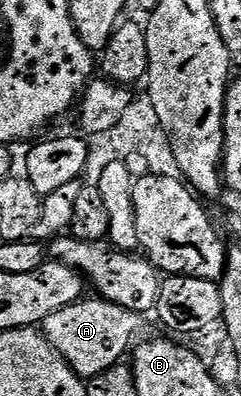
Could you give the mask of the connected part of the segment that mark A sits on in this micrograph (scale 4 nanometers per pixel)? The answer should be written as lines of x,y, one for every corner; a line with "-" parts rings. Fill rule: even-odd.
96,300
76,301
74,305
55,311
43,323
44,335
53,345
52,352
62,357
74,373
85,379
109,368
111,362
120,362
124,358
121,356
125,352
126,356
134,346
133,339
143,321
142,314
119,307
114,301

